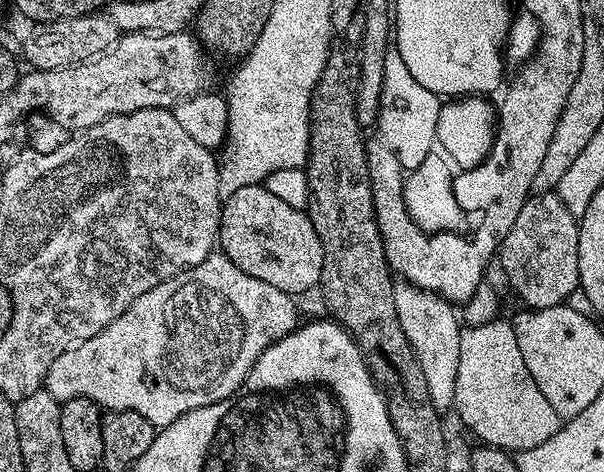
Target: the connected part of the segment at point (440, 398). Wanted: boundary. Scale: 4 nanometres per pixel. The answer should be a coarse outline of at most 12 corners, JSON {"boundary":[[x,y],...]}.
{"boundary":[[394,282],[395,313],[431,405],[453,407],[462,324],[454,304]]}

